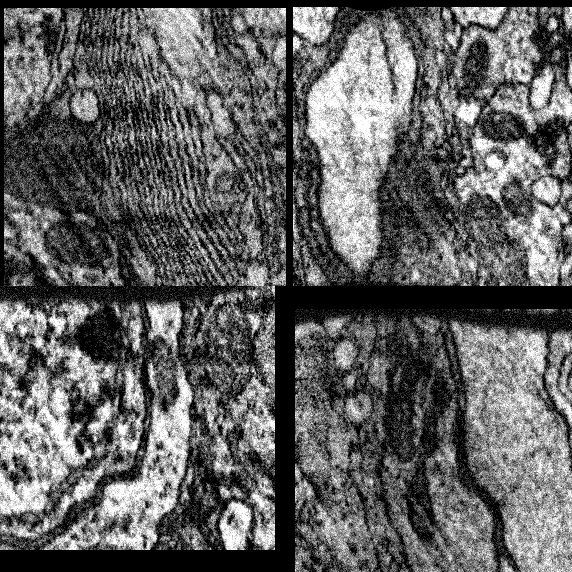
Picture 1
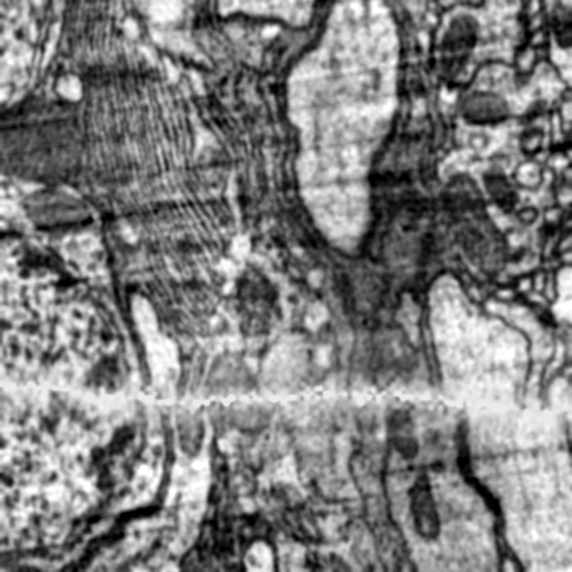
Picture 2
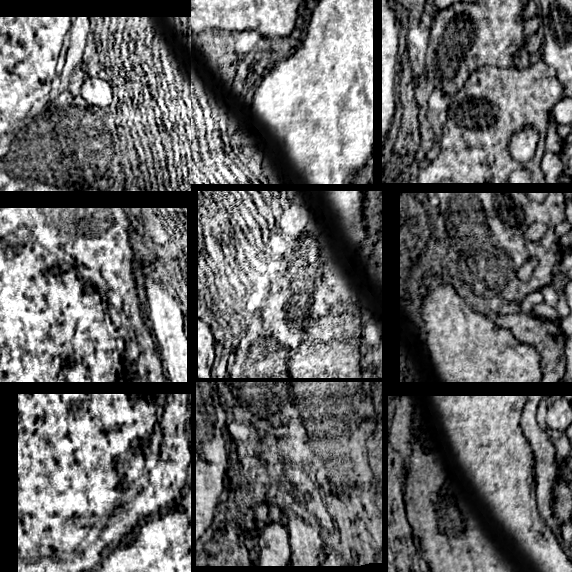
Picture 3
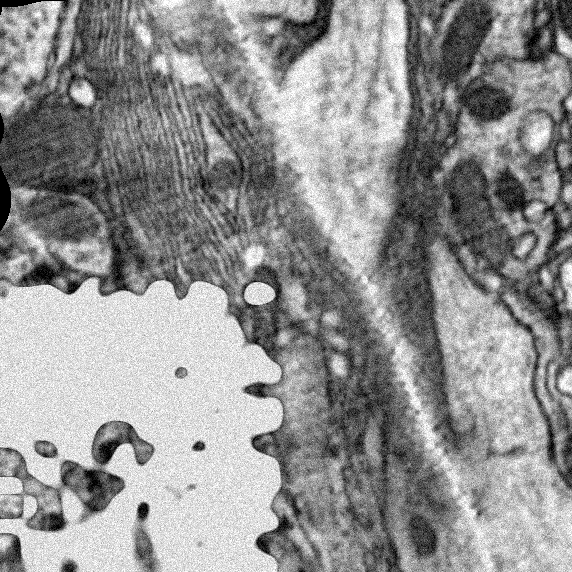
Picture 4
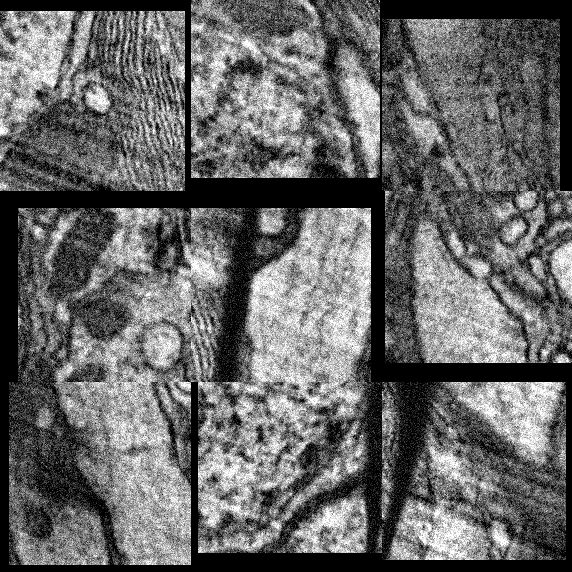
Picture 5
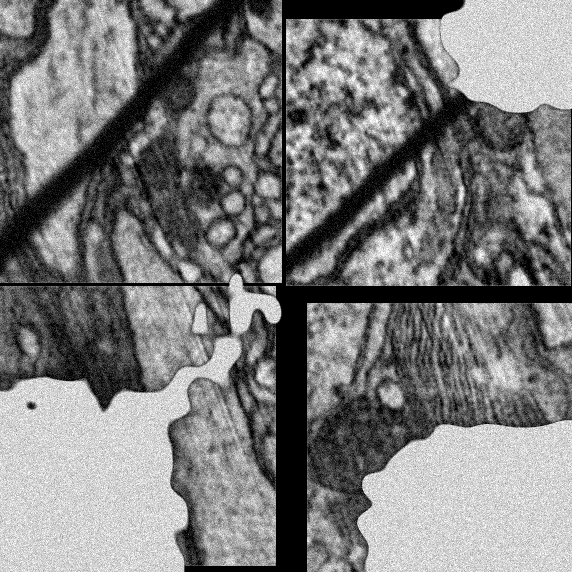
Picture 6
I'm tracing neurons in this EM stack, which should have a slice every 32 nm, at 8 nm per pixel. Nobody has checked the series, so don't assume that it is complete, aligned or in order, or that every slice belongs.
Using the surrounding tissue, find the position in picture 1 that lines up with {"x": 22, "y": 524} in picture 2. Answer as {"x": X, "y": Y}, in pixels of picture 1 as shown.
{"x": 0, "y": 488}

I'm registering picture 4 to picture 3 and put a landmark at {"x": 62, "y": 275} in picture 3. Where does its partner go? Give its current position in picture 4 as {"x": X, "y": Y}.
{"x": 52, "y": 276}

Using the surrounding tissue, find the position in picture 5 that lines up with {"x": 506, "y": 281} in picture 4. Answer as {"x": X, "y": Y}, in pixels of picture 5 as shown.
{"x": 495, "y": 267}

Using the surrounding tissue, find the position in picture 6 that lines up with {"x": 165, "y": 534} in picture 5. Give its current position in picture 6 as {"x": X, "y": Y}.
{"x": 244, "y": 532}

